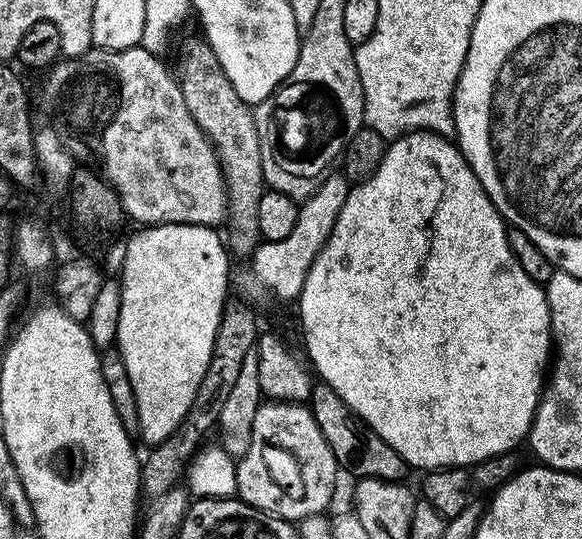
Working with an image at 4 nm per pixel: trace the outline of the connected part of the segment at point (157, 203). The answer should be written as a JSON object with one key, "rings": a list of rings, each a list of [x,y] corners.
{"rings":[[[94,46],[87,54],[53,65],[41,88],[41,100],[63,146],[67,146],[77,162],[95,166],[117,192],[129,220],[138,220],[141,226],[194,224],[217,228],[226,223],[229,215],[221,163],[212,142],[199,130],[195,118],[191,118],[178,77],[169,73],[164,62],[162,57],[140,46],[123,50]]]}

